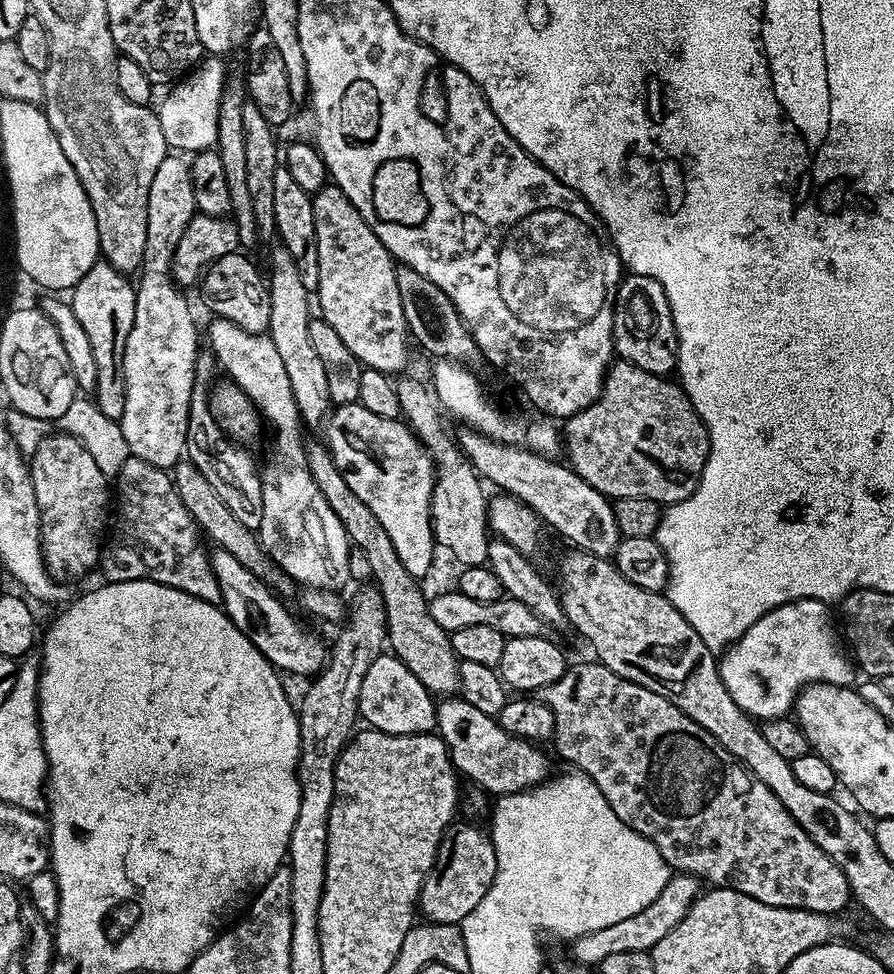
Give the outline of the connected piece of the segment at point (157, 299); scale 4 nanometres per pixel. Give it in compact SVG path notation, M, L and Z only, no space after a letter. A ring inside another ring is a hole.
M176 154L165 156L147 198L142 276L136 284L134 323L123 350L126 405L119 421L131 455L165 470L173 469L187 449L189 406L200 353L190 304L171 276L179 239L197 213L191 167L182 159Z

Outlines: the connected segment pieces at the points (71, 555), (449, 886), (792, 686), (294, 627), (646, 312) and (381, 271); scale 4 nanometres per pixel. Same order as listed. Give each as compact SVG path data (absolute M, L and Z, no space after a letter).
M48 434L41 441L37 450L30 456L30 473L34 494L37 496L37 506L41 521L41 550L44 552L44 564L49 575L57 582L67 582L71 576L84 576L95 569L100 562L102 551L102 532L96 529L96 524L104 520L104 515L110 512L110 480L98 468L90 451L79 438L67 434Z
M459 824L444 833L436 860L420 891L419 911L422 916L424 912L425 921L434 924L459 925L486 898L496 877L496 851L491 835L487 831L479 832L472 824Z
M795 600L783 604L758 618L758 622L750 626L750 630L743 632L732 644L723 649L718 660L720 677L726 690L730 690L730 698L738 702L743 712L760 722L779 720L793 711L800 689L807 688L809 684L848 686L853 683L854 664L842 643L837 625L836 628L832 625L832 616L828 613L828 608L829 605L822 600Z
M213 547L210 555L212 557L212 569L214 578L218 578L218 590L222 590L220 604L224 613L254 642L254 646L263 654L272 667L281 673L289 672L292 676L315 677L324 668L329 658L329 649L307 628L304 624L296 621L296 616L287 608L285 601L277 593L266 586L234 554L222 548Z
M628 274L616 287L616 305L612 311L612 347L619 359L638 366L638 370L662 377L677 371L676 351L680 348L680 339L676 336L670 302L654 278Z
M335 186L319 188L312 196L314 210L314 234L318 246L318 286L315 299L320 299L318 312L323 320L330 322L338 333L338 338L346 342L350 354L358 358L364 368L373 368L379 372L400 374L408 364L408 344L410 333L406 314L402 310L402 294L398 294L397 261L386 250L384 243L376 237L374 230L358 214L358 210Z

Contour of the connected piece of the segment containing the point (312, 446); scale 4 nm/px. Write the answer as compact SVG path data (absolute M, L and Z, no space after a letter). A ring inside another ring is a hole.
M311 438L304 441L304 453L306 454L306 466L318 484L318 490L322 490L322 498L330 502L330 510L338 514L338 522L346 530L349 541L358 550L366 553L372 571L371 579L374 586L381 594L385 604L385 622L387 624L387 647L391 655L396 656L426 686L436 698L452 698L460 690L460 661L457 660L452 649L452 637L434 618L430 618L428 609L429 597L424 596L420 589L421 581L402 566L402 558L398 558L398 550L394 550L394 542L390 542L390 534L382 530L382 522L371 512L370 506L350 490L346 478L334 466L334 458L328 453L327 443L315 444Z

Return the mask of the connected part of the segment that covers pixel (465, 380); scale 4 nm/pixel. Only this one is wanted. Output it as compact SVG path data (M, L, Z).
M440 358L435 361L432 368L431 387L434 389L434 395L442 405L445 413L453 412L461 421L461 425L467 426L488 436L491 440L496 440L500 444L519 444L530 449L531 452L541 454L556 454L561 451L562 436L551 419L536 418L527 424L524 420L515 420L508 412L503 412L496 404L491 404L484 397L484 388L480 385L480 380L471 372L471 367L463 363L447 358Z

